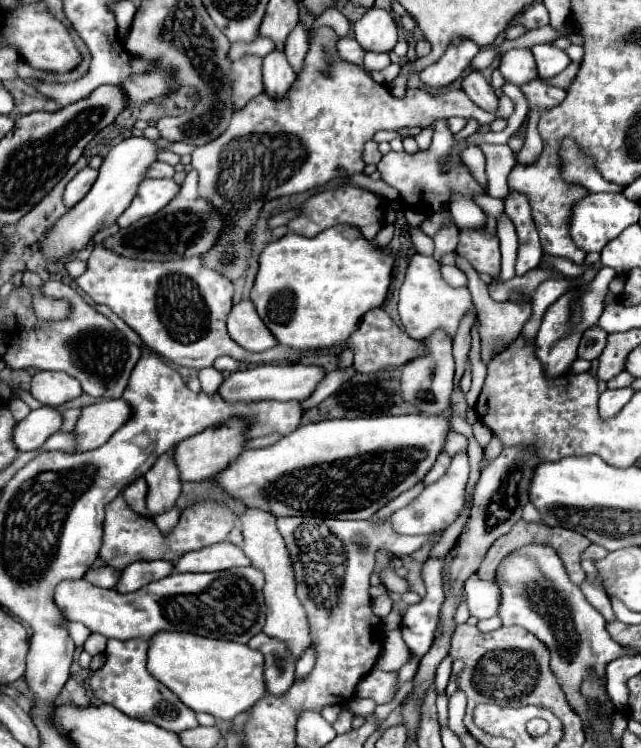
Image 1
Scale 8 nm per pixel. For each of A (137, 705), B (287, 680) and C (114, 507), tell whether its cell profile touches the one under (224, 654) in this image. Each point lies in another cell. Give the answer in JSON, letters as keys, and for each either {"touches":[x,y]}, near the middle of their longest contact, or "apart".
{"A":{"touches":[163,683]},"B":{"touches":[264,664]},"C":"apart"}

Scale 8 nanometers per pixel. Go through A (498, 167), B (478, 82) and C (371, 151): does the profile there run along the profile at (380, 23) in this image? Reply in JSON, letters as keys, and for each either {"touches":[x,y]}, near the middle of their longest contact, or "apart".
{"A":"apart","B":"apart","C":"apart"}

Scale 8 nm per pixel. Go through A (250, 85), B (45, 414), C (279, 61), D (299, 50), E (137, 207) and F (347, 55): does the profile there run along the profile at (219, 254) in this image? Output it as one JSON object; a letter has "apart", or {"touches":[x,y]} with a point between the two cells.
{"A":{"touches":[249,100]},"B":"apart","C":{"touches":[284,96]},"D":{"touches":[304,58]},"E":"apart","F":{"touches":[345,60]}}

